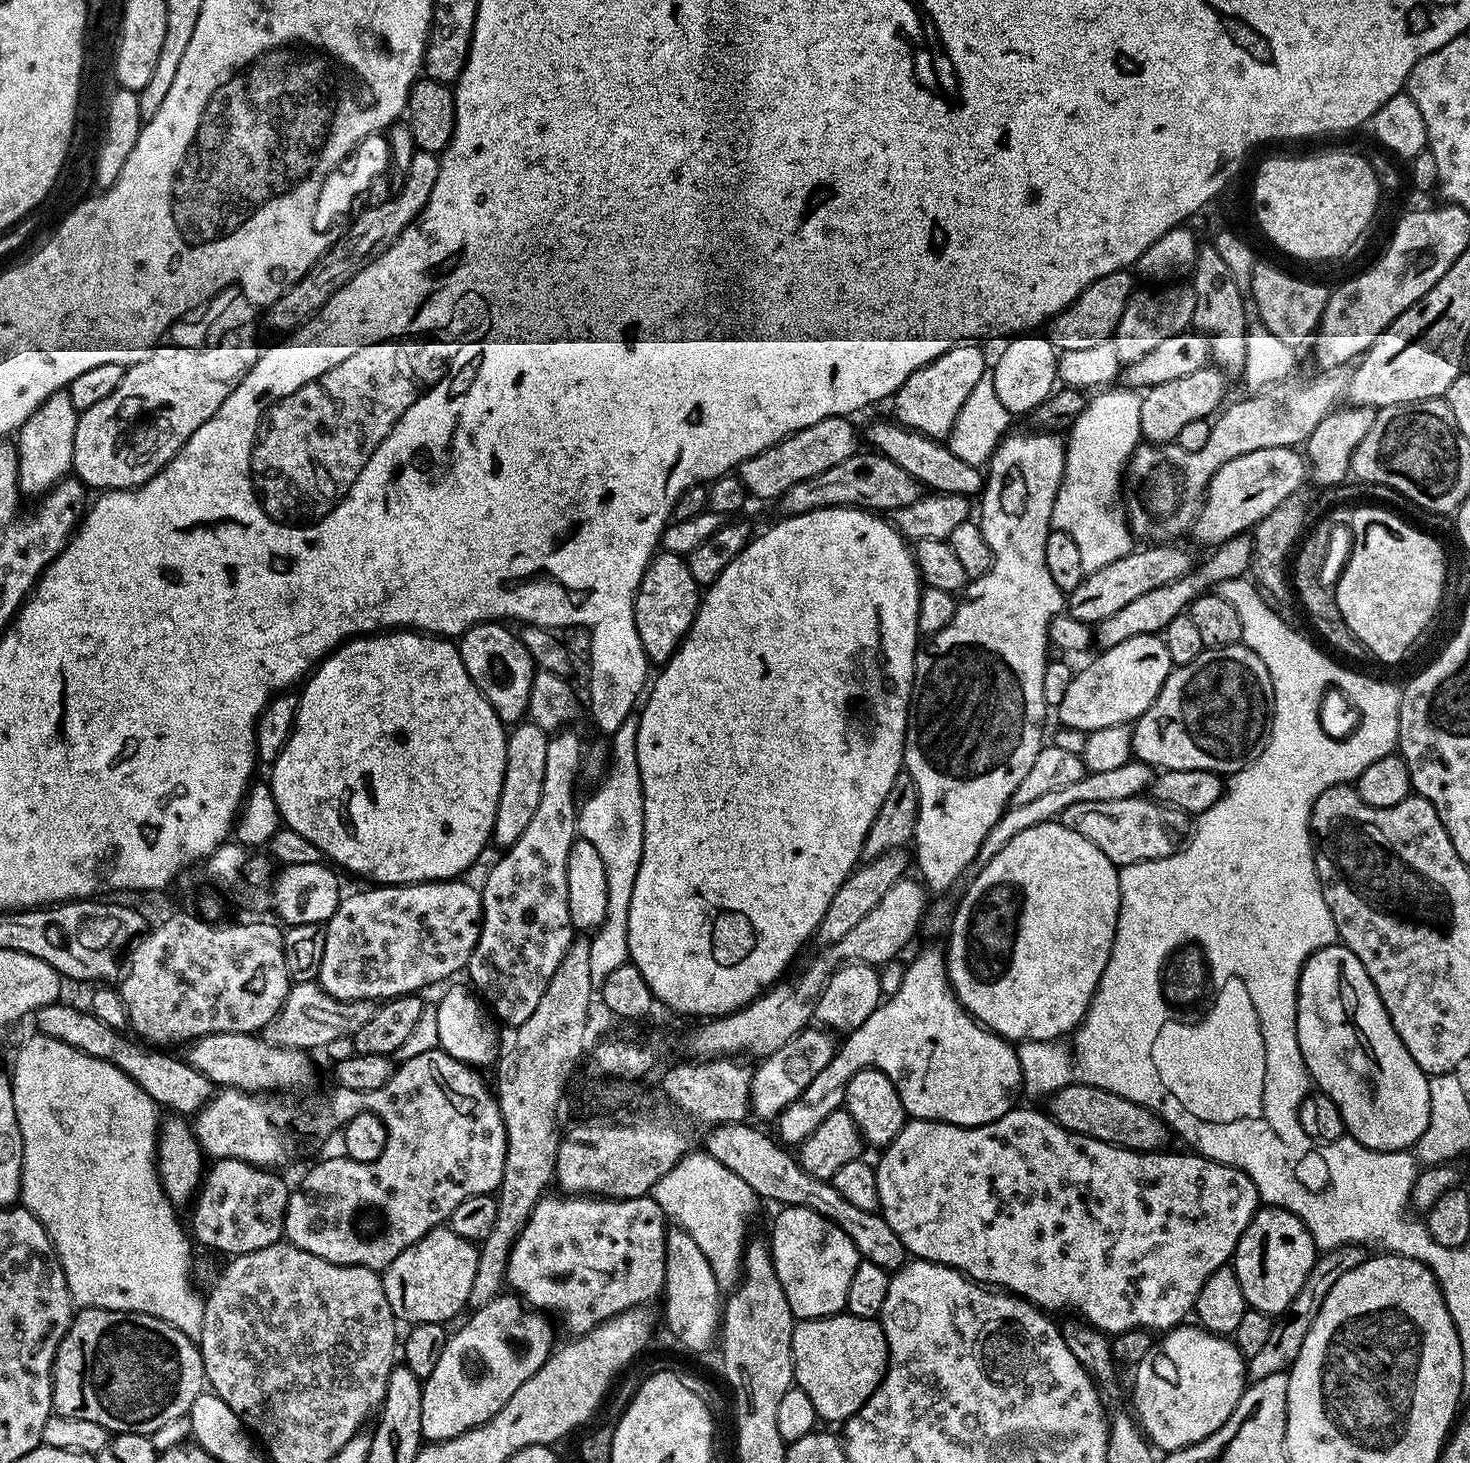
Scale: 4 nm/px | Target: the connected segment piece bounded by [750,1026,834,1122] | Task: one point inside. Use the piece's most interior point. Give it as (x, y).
(779, 1080)

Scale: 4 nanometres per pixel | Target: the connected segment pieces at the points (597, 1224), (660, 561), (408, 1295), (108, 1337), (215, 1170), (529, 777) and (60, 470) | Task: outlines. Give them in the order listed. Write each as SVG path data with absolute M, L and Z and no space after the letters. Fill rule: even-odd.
M545 1194L540 1197L525 1224L525 1228L517 1236L509 1254L506 1284L515 1295L521 1297L527 1307L551 1314L557 1321L564 1323L564 1328L573 1337L586 1336L593 1332L599 1324L622 1314L631 1308L651 1305L652 1299L659 1297L664 1291L664 1267L666 1266L666 1217L658 1202L651 1195L630 1198L629 1200L613 1200L611 1198L597 1198L595 1196L577 1196L575 1194Z
M665 551L653 556L652 561L648 563L648 569L644 572L640 588L636 592L636 629L638 630L638 638L642 642L642 650L653 665L663 666L667 664L668 659L676 653L676 649L684 641L684 635L688 633L690 626L694 622L696 612L700 609L701 599L701 585L694 582L694 578L690 575L690 566L685 557L675 556Z
M447 1226L432 1228L425 1236L418 1238L394 1262L390 1262L383 1269L382 1279L386 1290L386 1302L390 1302L390 1310L396 1315L397 1321L405 1325L414 1324L442 1324L447 1325L460 1311L468 1308L470 1288L473 1285L475 1271L478 1269L478 1248L475 1243L460 1234L454 1234L454 1230Z
M80 1308L72 1317L66 1338L56 1351L52 1367L52 1407L55 1415L98 1422L109 1433L133 1432L148 1436L158 1426L188 1415L194 1398L205 1391L204 1363L197 1341L170 1322L141 1312L115 1312L105 1308Z
M241 1160L215 1161L204 1174L200 1190L194 1197L196 1209L192 1212L191 1239L197 1245L205 1244L208 1248L217 1248L218 1251L225 1252L225 1257L228 1258L281 1243L290 1184L287 1184L280 1175L279 1171L259 1168Z
M521 722L507 733L506 774L502 782L502 794L498 798L496 821L492 827L492 840L500 850L511 848L518 838L522 838L526 826L530 826L530 821L538 811L538 801L542 798L542 777L546 774L548 737L549 733L531 722Z
M67 391L55 392L26 418L15 441L18 458L18 482L25 497L39 498L56 487L72 472L74 458L74 430L78 413Z

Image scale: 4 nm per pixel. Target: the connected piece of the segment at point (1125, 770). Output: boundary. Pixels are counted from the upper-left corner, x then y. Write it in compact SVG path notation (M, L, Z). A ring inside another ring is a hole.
M1133 758L1127 760L1122 766L1117 766L1114 770L1088 772L1071 786L1062 786L1062 790L1050 790L1046 794L1041 794L1037 800L1025 802L1023 806L1012 804L1005 808L1003 814L998 818L998 822L994 822L994 826L990 826L990 834L986 834L986 838L982 838L982 846L978 846L978 854L974 858L971 871L973 873L981 872L986 866L986 862L990 862L990 858L994 858L994 854L998 854L998 850L1002 850L1002 846L1006 846L1006 842L1010 842L1010 838L1022 834L1022 830L1030 830L1030 826L1038 826L1056 820L1066 810L1066 806L1074 806L1078 802L1118 802L1122 798L1139 796L1151 789L1153 779L1152 765L1144 764L1141 760Z

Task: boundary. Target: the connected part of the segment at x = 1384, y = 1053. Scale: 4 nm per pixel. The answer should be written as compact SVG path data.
M1337 942L1312 953L1300 971L1296 987L1296 1029L1311 1083L1338 1106L1338 1114L1342 1114L1351 1139L1375 1152L1402 1152L1418 1143L1430 1122L1429 1076L1410 1058L1406 1046L1402 1046L1402 1038L1398 1038L1398 1030L1394 1030L1382 998L1378 998L1378 990L1374 990L1366 966L1343 944Z

